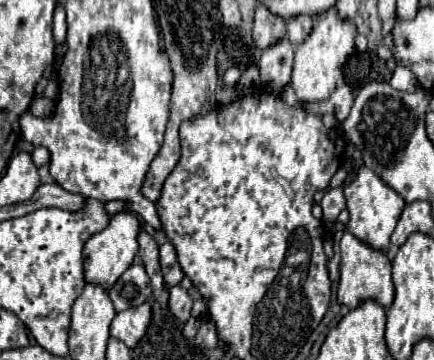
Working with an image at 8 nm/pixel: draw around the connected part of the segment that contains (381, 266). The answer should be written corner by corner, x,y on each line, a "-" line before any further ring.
345,232
341,240
341,280
339,280
339,290
337,290
337,300
339,304
345,304
349,310
357,308
365,300
375,300
383,308
389,308
393,302
393,280
391,280
391,262
389,258
363,244
357,240
353,234

